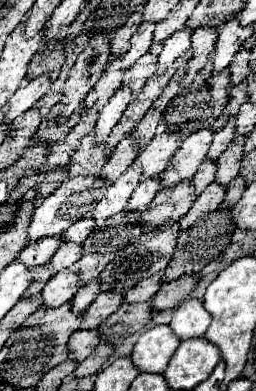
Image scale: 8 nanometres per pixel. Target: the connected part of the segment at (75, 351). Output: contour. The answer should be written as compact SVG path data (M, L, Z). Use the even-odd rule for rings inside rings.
M78 329L70 337L70 357L78 359L78 361L86 359L96 349L100 339L102 337L96 329Z

